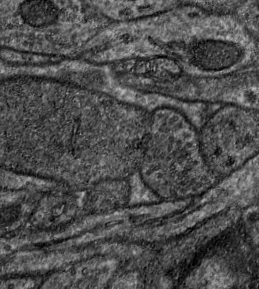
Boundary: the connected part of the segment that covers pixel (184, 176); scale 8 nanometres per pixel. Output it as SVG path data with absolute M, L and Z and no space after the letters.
M158 108L151 114L148 143L139 171L146 185L163 200L201 195L219 180L201 153L198 132L183 114L172 108Z

